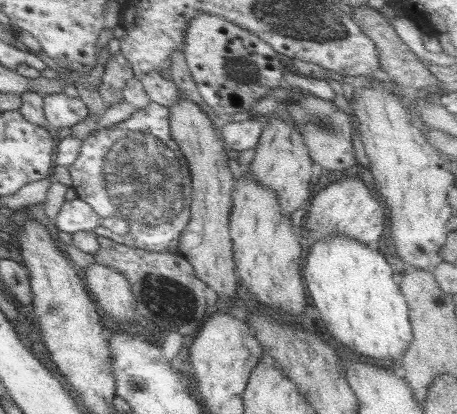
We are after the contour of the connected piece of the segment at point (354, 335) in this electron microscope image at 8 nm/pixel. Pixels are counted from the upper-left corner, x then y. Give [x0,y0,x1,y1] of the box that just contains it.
[302,235,413,368]

